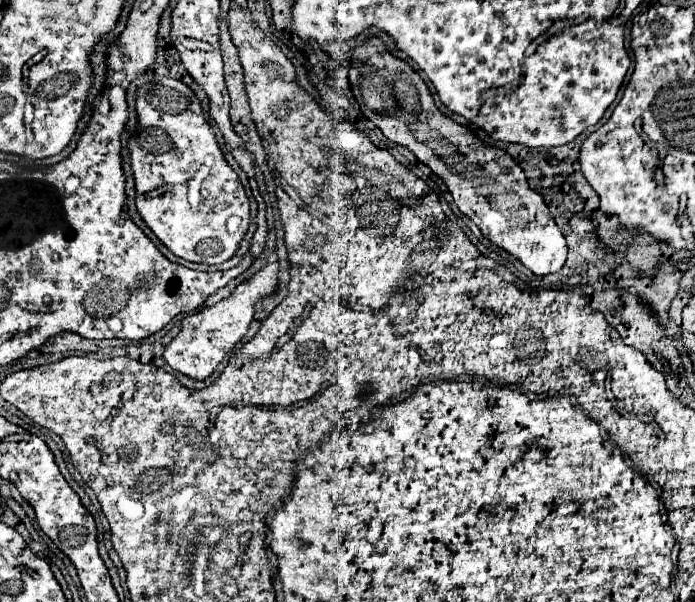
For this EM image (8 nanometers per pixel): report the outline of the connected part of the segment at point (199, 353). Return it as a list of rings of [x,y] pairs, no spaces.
[[[277,262],[267,264],[249,282],[239,284],[229,298],[217,302],[215,306],[203,308],[191,316],[187,316],[183,320],[181,332],[169,342],[169,346],[163,352],[165,362],[175,372],[181,372],[193,380],[209,378],[215,372],[217,364],[223,360],[223,356],[245,336],[245,332],[253,320],[255,302],[277,290],[277,270],[279,270]]]

